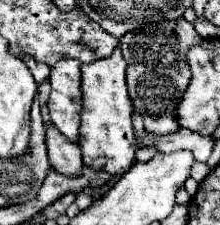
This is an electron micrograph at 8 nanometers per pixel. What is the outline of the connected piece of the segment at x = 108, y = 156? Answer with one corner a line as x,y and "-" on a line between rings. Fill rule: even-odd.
121,51
113,53
107,59
93,61
93,65
81,65
81,151
85,167
93,171
105,171
111,177
123,175
135,163
135,135
131,125
133,105
127,95
125,85
127,63
121,57

